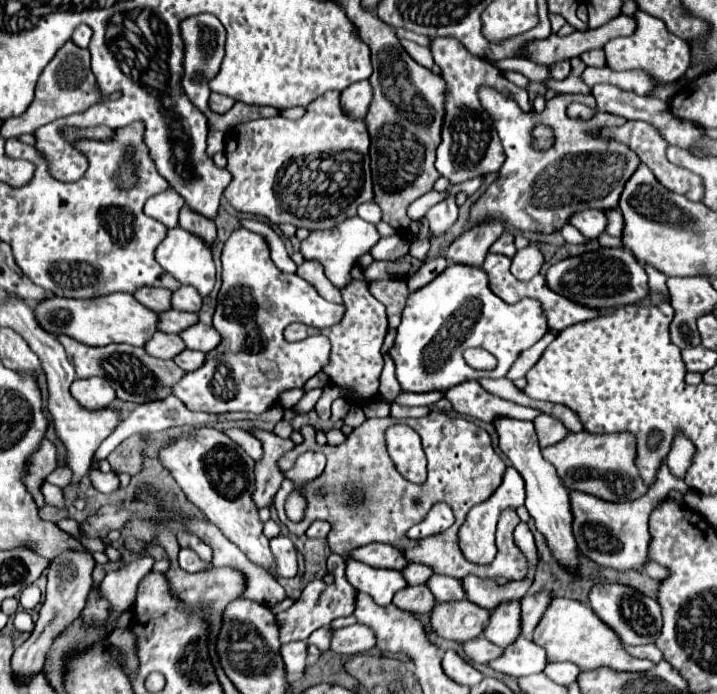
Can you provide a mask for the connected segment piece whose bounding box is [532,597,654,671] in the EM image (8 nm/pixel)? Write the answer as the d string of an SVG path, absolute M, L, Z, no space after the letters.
M556 597L552 607L544 613L544 619L538 623L532 641L548 651L550 661L570 661L576 663L582 671L592 671L598 667L610 667L614 671L648 671L654 663L636 659L624 651L624 645L616 641L616 633L590 609L590 605Z

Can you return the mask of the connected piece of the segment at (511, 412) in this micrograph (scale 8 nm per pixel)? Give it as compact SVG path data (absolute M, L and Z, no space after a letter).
M478 381L460 383L460 387L452 387L444 393L444 397L452 403L452 409L460 415L470 415L484 423L492 423L500 417L534 421L542 411L532 407L522 407L516 403L508 403L504 399L496 399L488 391L480 387Z

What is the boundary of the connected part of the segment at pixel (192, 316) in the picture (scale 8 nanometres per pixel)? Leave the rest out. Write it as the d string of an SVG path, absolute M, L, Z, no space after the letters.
M170 309L160 315L160 331L164 331L164 333L182 333L184 329L192 327L194 323L198 323L198 313Z

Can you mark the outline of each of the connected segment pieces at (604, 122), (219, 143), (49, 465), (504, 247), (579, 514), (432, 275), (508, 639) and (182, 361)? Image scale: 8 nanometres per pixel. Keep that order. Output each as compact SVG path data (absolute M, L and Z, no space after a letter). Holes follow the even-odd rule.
M486 87L480 89L480 101L494 119L498 137L504 145L506 161L498 173L496 191L492 183L486 193L472 203L470 219L462 231L468 231L474 225L496 221L502 223L506 229L514 227L518 231L548 235L560 231L568 223L568 219L582 209L608 211L618 207L620 193L626 181L638 169L640 157L632 149L626 149L624 143L596 139L586 131L600 127L618 127L624 125L624 119L600 111L596 111L590 119L568 117L566 109L570 103L582 103L590 109L596 109L596 101L592 99L592 95L556 95L546 101L546 109L540 115L532 111L524 113L512 99ZM536 123L548 123L554 129L556 141L552 149L534 151L530 147L530 131Z
M210 131L210 133L208 133L206 153L212 157L212 155L218 153L218 151L224 151L224 133L220 133L220 131Z
M44 439L40 449L32 455L30 465L28 465L28 477L26 477L26 487L34 495L36 505L39 509L46 506L44 497L40 493L40 485L44 483L46 475L52 473L58 467L58 449L50 439Z
M504 231L504 233L498 237L498 241L490 247L490 251L492 251L492 253L504 253L504 255L508 255L508 257L514 257L514 255L516 255L514 235L508 233L508 231Z
M666 463L660 465L656 471L656 481L648 487L648 493L640 499L626 501L626 503L610 503L604 499L598 499L588 493L572 491L570 493L570 507L572 507L572 531L578 543L578 551L598 565L608 565L616 569L630 569L640 567L648 561L648 515L652 507L666 499L670 491L687 492L690 488L682 479L674 477Z
M436 257L436 259L432 259L432 261L426 261L426 263L420 267L420 271L406 281L408 289L410 289L410 291L416 291L416 289L424 287L428 281L436 279L446 267L448 267L448 261L446 261L444 257Z
M520 601L502 603L490 615L484 637L498 647L508 647L520 637Z
M186 349L186 351L182 351L180 355L176 355L174 363L176 363L178 367L182 367L184 371L196 371L198 367L204 365L204 359L206 359L206 353Z

